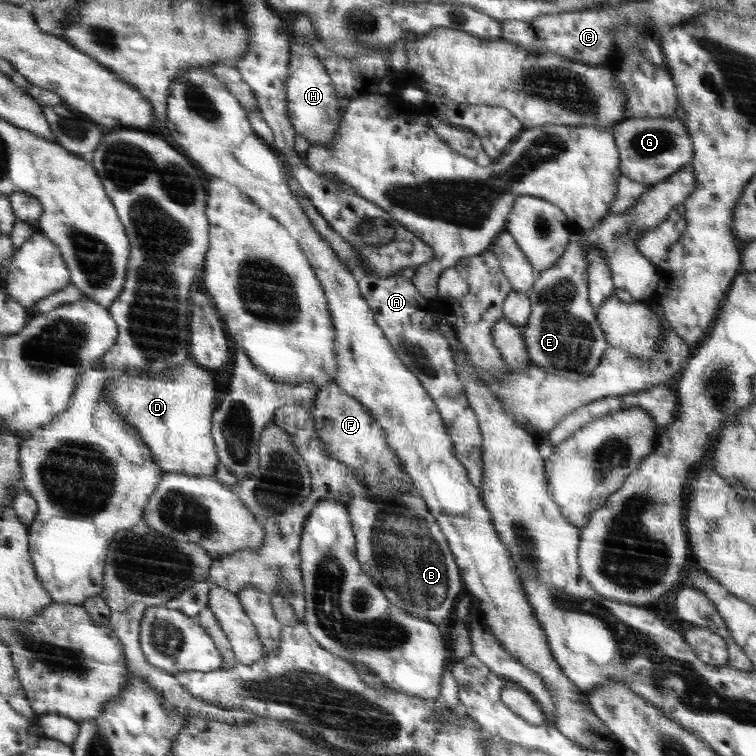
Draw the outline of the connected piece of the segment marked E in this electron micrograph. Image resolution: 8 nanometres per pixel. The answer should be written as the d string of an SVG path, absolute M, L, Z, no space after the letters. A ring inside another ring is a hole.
M690 164L685 165L673 177L652 185L628 213L606 214L606 218L602 218L602 222L593 229L577 229L564 256L556 265L542 270L527 292L532 300L532 313L528 325L521 331L534 366L570 379L588 378L593 373L604 360L602 356L610 346L604 338L605 334L602 334L601 324L598 323L597 308L589 301L587 292L589 250L595 248L608 258L612 283L616 289L628 291L636 301L652 299L660 284L660 271L656 264L641 254L638 243L650 229L658 228L678 205L684 203L697 190L697 186L696 171Z

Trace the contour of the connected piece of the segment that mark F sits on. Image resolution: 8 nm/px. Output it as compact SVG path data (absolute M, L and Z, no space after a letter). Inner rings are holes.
M334 382L320 387L318 394L316 394L316 404L314 410L310 412L313 414L314 426L317 427L318 437L324 441L324 446L329 450L331 458L340 460L344 465L350 466L354 477L364 479L366 486L369 487L370 493L378 495L382 498L390 498L402 493L416 494L412 478L408 476L408 472L404 470L404 466L400 464L397 458L397 452L392 450L386 442L385 430L373 415L370 414L369 408L363 403L358 402L352 395L346 394Z

